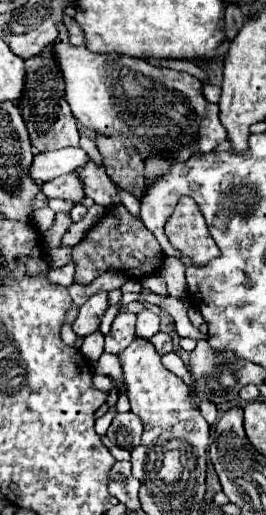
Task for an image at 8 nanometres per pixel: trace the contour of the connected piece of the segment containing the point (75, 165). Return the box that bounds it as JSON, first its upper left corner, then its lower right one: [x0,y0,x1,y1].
[31,146,89,182]

